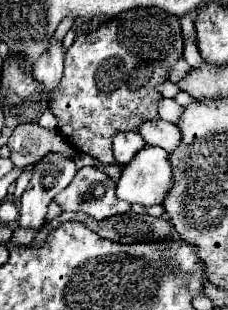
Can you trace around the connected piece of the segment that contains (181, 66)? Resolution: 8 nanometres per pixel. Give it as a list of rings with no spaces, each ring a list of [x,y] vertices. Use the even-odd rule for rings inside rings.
[[[180,60],[172,70],[170,70],[170,82],[180,82],[180,80],[184,80],[188,74],[190,74],[190,64],[188,62],[184,62],[184,60]]]

